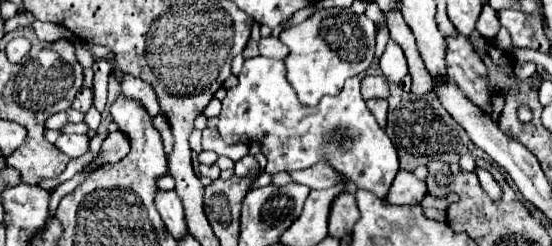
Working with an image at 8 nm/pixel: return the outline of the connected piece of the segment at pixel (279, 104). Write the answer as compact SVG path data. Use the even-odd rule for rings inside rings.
M267 57L245 59L237 79L239 83L227 89L219 113L219 133L227 145L259 141L267 157L265 173L269 175L327 163L331 169L351 177L359 189L371 191L377 197L387 195L399 171L399 161L395 145L377 125L359 93L361 77L347 79L339 95L325 95L315 107L305 107L297 101L295 89L285 79L283 61Z

